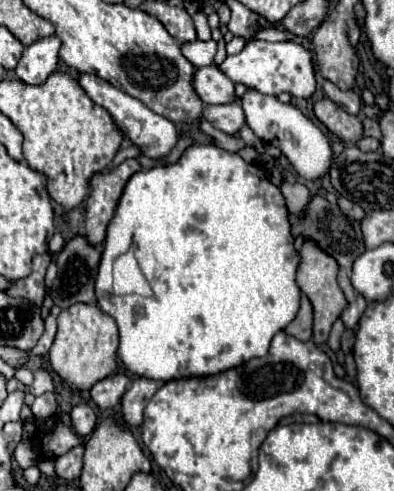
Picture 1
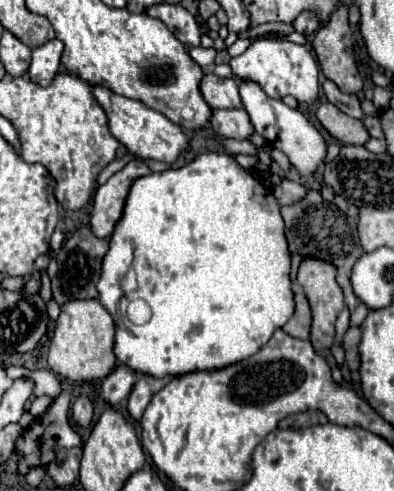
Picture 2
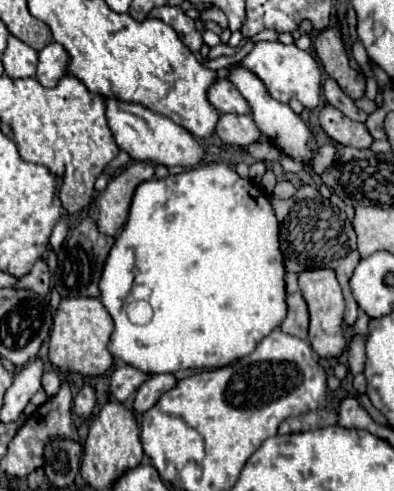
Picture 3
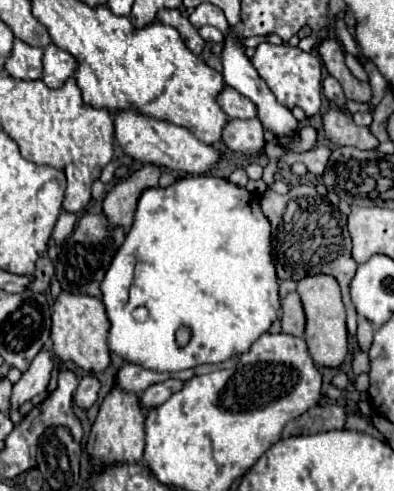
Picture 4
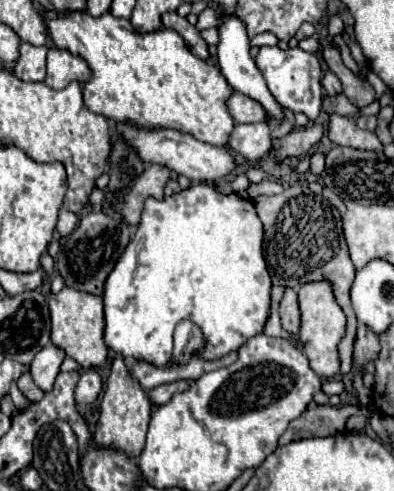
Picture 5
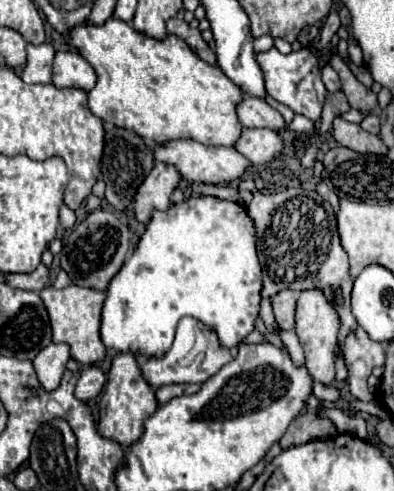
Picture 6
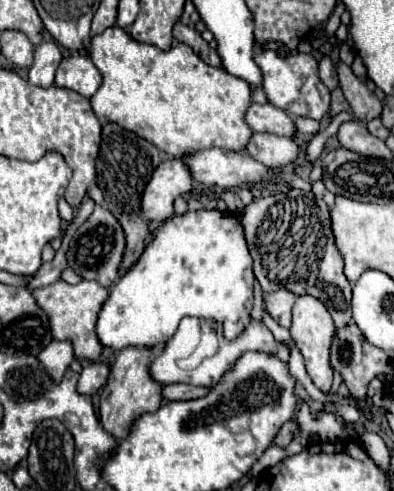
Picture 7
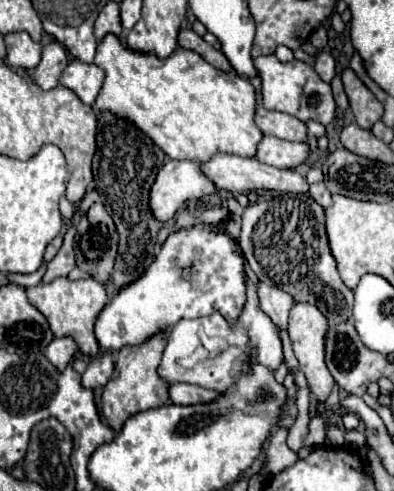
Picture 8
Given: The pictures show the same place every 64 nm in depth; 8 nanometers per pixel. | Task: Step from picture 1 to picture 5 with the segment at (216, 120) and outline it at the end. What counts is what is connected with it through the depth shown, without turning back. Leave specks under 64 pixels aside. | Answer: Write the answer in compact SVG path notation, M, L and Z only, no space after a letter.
M234 124L228 140L230 148L248 160L260 160L270 152L270 126L268 124Z

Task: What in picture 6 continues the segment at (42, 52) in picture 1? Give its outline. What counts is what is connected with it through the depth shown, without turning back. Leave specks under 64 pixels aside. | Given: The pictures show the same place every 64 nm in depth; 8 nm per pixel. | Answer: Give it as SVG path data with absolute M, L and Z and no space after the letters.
M56 52L52 64L52 84L56 88L90 90L96 84L94 68L76 52Z

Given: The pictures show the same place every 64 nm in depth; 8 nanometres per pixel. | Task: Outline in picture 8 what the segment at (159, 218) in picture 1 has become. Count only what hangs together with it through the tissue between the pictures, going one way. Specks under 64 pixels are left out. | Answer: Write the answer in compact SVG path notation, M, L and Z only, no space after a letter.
M196 222L190 228L172 232L146 270L114 294L96 320L96 340L102 348L114 352L124 346L142 344L156 336L156 332L166 332L182 318L210 316L212 312L220 312L234 324L244 308L244 300L246 270L238 238L228 236L218 224Z

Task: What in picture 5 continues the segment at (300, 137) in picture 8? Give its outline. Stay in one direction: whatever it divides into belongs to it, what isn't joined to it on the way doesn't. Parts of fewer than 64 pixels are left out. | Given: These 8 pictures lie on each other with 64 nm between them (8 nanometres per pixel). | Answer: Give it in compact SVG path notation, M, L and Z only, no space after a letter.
M232 92L230 98L226 100L226 106L228 106L228 112L232 114L232 118L240 124L264 122L266 120L264 108L256 100L252 100L252 98L248 98L240 92Z

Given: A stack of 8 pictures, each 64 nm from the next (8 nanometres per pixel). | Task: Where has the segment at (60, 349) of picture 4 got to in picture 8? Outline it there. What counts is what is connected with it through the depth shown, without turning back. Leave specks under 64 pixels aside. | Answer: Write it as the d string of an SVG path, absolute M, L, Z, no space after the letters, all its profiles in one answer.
M56 278L50 284L38 284L32 288L26 288L26 292L28 292L28 300L46 316L54 336L72 336L78 344L80 354L86 354L86 356L98 354L100 346L94 336L94 322L96 322L100 310L108 302L104 284L96 282L94 278L74 280L74 282L70 282L68 278Z

